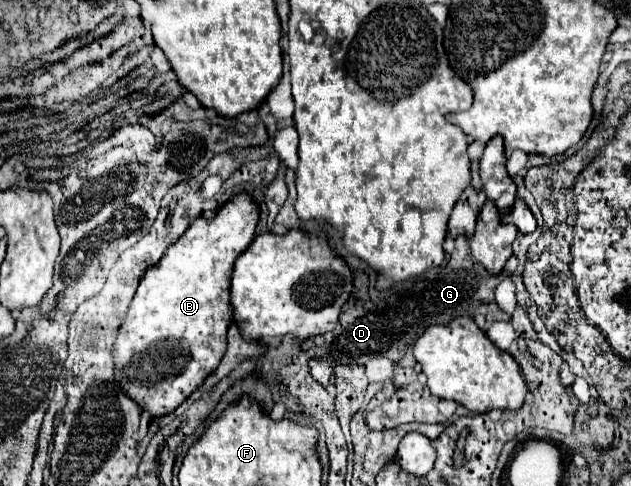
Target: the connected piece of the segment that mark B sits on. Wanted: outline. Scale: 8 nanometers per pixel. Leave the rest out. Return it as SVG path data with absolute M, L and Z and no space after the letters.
M240 193L228 199L212 219L198 217L188 231L178 239L158 265L150 267L140 279L138 291L130 303L126 319L120 327L118 339L114 343L116 361L116 381L124 393L134 399L142 409L148 409L152 417L162 417L172 413L192 391L196 391L204 379L218 367L226 353L226 331L232 323L230 305L230 279L232 267L238 255L252 243L254 229L260 217L258 203Z

